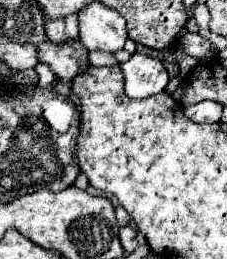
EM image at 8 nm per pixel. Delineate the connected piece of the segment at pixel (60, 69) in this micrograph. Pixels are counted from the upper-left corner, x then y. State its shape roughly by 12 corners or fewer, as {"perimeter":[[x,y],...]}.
{"perimeter":[[40,42],[40,62],[70,82],[86,70],[88,50],[76,42]]}

